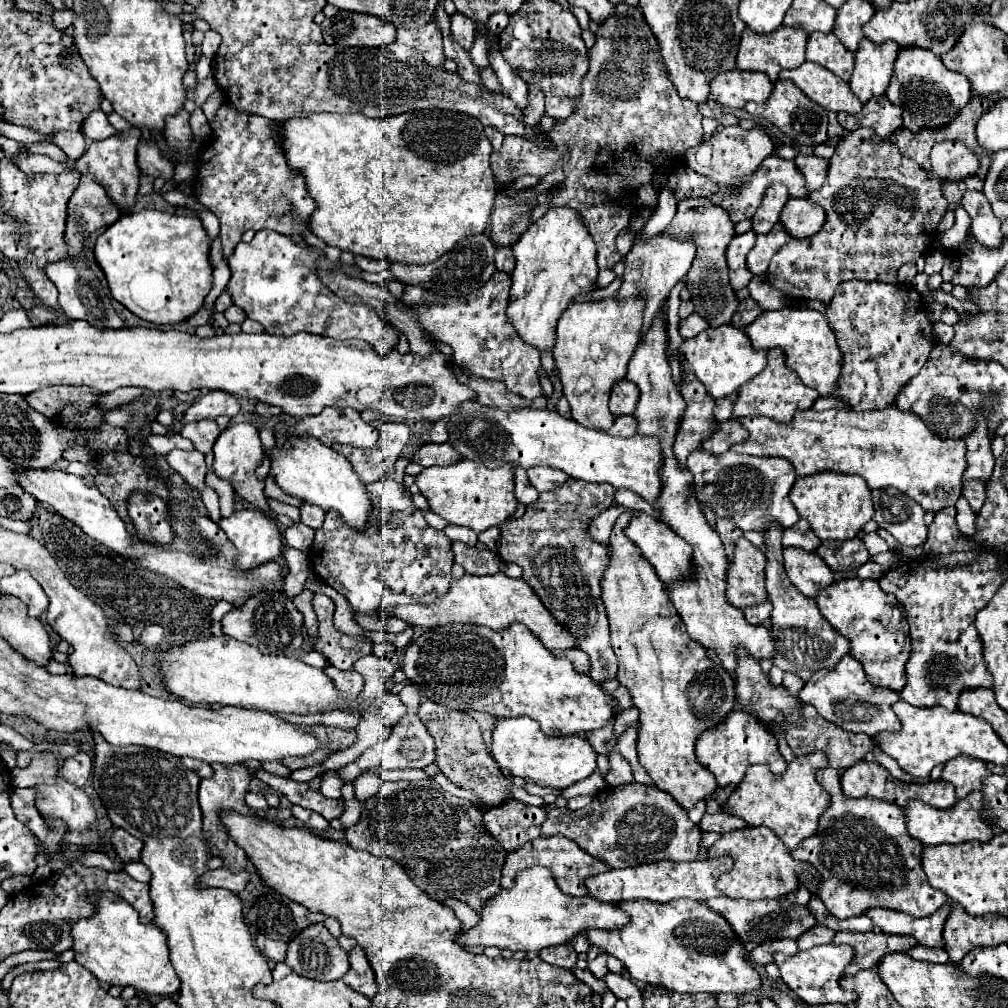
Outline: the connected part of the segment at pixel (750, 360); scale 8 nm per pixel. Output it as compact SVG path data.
M733 326L707 328L699 336L685 340L679 346L679 358L681 358L681 372L683 370L693 372L713 398L725 398L731 392L739 390L745 382L757 376L767 364L767 352L755 352L751 348L751 342L747 340L747 334Z

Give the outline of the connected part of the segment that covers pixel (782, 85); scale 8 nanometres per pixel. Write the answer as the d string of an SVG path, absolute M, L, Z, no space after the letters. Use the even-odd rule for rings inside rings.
M777 80L775 88L765 104L755 104L749 102L747 112L759 118L765 118L767 122L775 124L783 134L787 134L795 144L805 144L805 146L817 146L827 142L827 110L809 100L793 82L789 80Z

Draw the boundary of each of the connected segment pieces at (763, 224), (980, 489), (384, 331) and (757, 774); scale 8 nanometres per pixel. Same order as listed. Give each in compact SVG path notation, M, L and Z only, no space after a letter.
M779 182L769 184L763 194L763 200L753 216L753 230L757 234L767 234L779 220L781 208L785 206L787 200L789 200L789 192L783 184L779 184Z
M965 484L963 486L963 496L969 500L969 506L973 512L979 512L983 502L985 502L985 484Z
M259 230L249 244L239 242L229 256L231 280L225 292L231 296L233 304L247 314L247 318L261 322L267 334L289 336L305 330L335 340L365 340L379 354L393 350L397 344L395 330L373 308L365 304L349 304L327 290L315 272L317 258L319 252L311 246L305 248L295 244L289 236Z
M823 752L797 756L783 774L773 774L767 764L749 766L743 780L727 798L727 804L723 804L723 812L743 818L749 826L773 830L789 850L795 850L801 840L815 834L817 820L829 804L829 792L815 780L819 768L827 768L827 756Z

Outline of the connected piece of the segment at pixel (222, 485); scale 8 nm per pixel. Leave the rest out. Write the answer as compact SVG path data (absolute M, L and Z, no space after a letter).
M207 454L207 466L209 466L209 472L207 472L207 486L211 486L217 494L219 494L219 502L221 502L221 516L229 516L233 512L233 488L229 482L219 482L219 478L213 474L211 466L213 466L213 456Z

